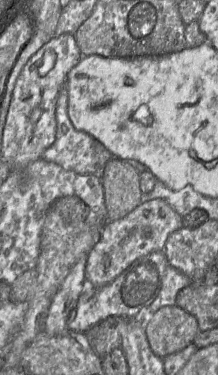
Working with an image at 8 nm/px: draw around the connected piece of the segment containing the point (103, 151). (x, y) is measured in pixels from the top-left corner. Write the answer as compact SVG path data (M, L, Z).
M67 79L60 89L56 104L56 138L54 143L44 151L42 157L78 174L95 176L100 176L105 164L114 157L99 140L73 126L68 115Z

